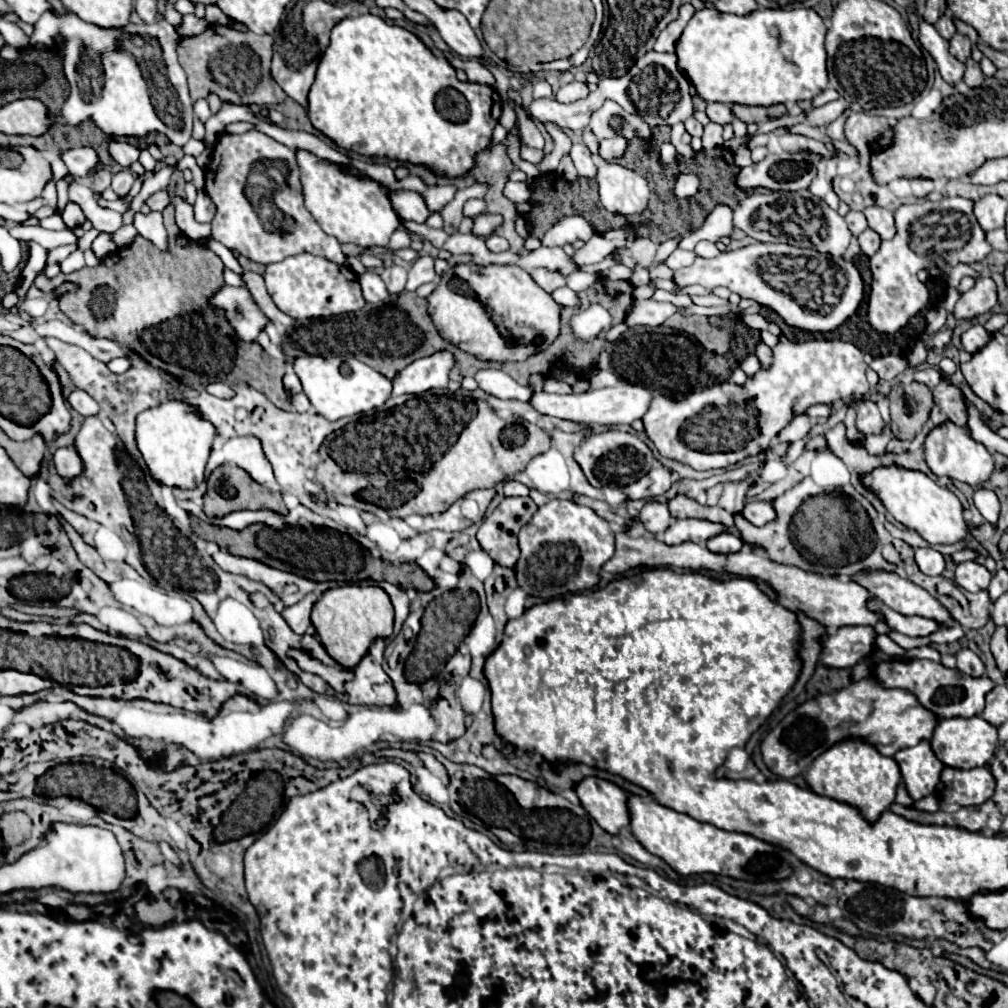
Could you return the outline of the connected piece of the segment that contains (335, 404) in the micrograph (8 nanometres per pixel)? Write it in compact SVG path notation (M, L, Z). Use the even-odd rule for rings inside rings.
M297 356L293 360L293 372L301 380L303 392L311 400L313 408L327 420L377 410L391 396L391 380L353 356Z

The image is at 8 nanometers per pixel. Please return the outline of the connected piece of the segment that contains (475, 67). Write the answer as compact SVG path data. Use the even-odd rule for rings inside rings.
M443 52L445 60L455 68L455 70L463 70L469 78L469 82L479 82L479 84L487 84L487 86L493 86L493 74L481 66L479 62L475 60L461 60L459 56L451 54L451 52Z

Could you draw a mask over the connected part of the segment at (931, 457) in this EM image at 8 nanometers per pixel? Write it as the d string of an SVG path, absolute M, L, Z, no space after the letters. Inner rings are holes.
M945 422L933 428L925 440L925 462L935 476L949 476L951 480L961 480L971 486L983 482L993 472L993 458L983 444L977 444L967 430Z

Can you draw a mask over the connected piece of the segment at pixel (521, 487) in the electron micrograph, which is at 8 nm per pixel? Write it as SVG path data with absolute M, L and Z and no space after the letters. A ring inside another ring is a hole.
M509 480L509 482L505 484L503 492L505 492L505 496L527 496L527 494L529 494L529 488L527 488L525 484L521 484L521 482Z

